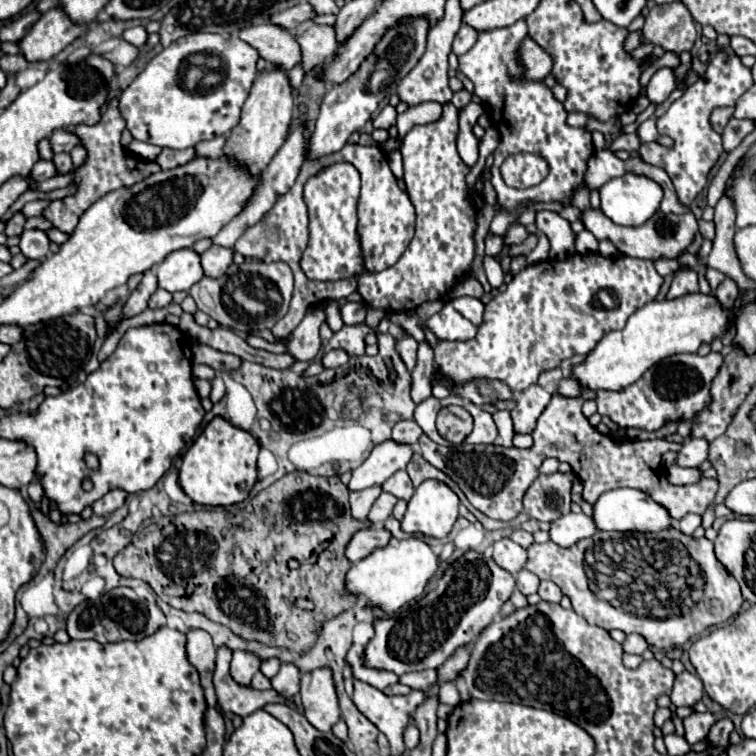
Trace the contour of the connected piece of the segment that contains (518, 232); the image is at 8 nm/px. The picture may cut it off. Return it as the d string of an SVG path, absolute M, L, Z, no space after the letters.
M512 223L512 225L508 227L506 235L504 235L504 243L506 243L506 245L516 245L516 243L522 243L526 237L528 237L528 231L526 231L522 225Z

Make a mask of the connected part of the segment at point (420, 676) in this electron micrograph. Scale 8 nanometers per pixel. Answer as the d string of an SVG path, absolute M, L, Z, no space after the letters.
M426 669L420 673L405 673L400 677L402 685L410 689L432 689L438 685L438 669Z

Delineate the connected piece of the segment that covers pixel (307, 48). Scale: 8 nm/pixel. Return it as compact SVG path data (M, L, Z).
M310 23L310 27L298 37L302 47L304 71L310 71L314 65L324 63L336 49L336 29L334 25Z

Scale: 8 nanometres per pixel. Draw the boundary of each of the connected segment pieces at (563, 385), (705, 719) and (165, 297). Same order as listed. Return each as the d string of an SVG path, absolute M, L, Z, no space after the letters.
M564 375L560 381L556 381L556 393L562 397L580 397L584 391L586 389L582 387L582 383L572 375Z
M706 711L706 713L692 713L690 717L684 719L684 729L686 729L684 737L686 737L686 741L690 745L694 745L698 741L704 741L708 737L710 727L716 721L718 721L718 717L714 713L710 713L710 711Z
M156 290L149 300L148 307L150 309L156 309L156 307L164 307L164 305L168 305L170 301L172 301L170 293L166 293L166 291Z

